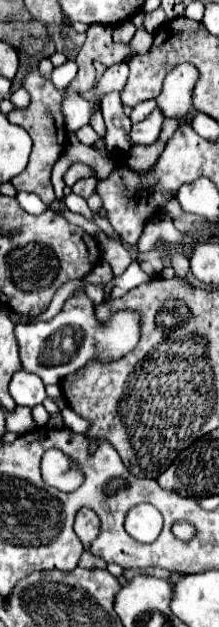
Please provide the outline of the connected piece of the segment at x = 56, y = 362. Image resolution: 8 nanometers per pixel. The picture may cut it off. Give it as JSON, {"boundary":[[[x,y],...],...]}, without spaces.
{"boundary":[[[80,291],[72,295],[52,319],[32,323],[30,327],[18,323],[16,339],[20,345],[22,367],[30,373],[36,373],[46,385],[58,383],[62,377],[76,373],[92,359],[112,363],[128,355],[140,341],[140,313],[112,311],[110,319],[100,323],[96,319],[96,305],[86,297],[84,291]]]}

